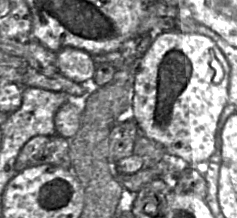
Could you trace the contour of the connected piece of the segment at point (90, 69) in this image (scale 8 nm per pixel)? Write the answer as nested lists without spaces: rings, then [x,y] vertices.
[[[71,46],[56,53],[58,72],[83,86],[93,81],[96,64],[88,52]]]

